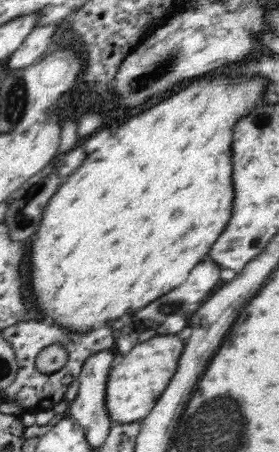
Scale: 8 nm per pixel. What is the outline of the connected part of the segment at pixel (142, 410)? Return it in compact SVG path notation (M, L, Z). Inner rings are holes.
M175 334L155 335L144 342L138 342L127 354L117 356L115 366L109 370L105 405L109 411L109 419L115 424L132 423L142 420L151 412L155 402L172 382L173 374L177 372L177 364L186 340Z

